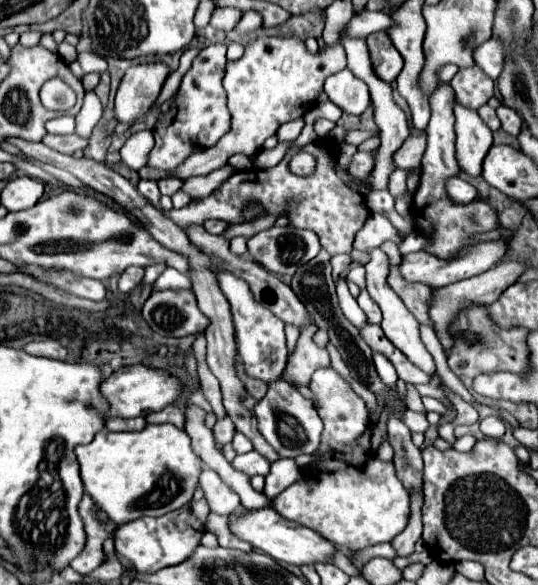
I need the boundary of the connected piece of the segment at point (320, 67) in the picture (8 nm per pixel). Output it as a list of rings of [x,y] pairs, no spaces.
[[[291,34],[291,36],[257,36],[255,40],[251,40],[245,46],[245,54],[243,54],[241,60],[227,62],[227,74],[223,76],[223,88],[227,90],[227,108],[231,112],[229,132],[211,150],[195,150],[195,154],[189,154],[187,160],[183,162],[183,166],[179,166],[179,170],[175,170],[175,174],[163,174],[163,170],[151,170],[151,166],[145,166],[137,172],[139,178],[159,182],[159,180],[171,176],[171,178],[185,180],[185,178],[191,178],[191,176],[209,174],[209,172],[217,170],[219,166],[225,166],[227,158],[231,154],[237,154],[237,152],[241,152],[245,156],[259,154],[263,150],[263,142],[269,136],[273,136],[281,124],[301,118],[307,110],[311,110],[317,104],[319,94],[323,92],[325,78],[345,68],[343,56],[345,54],[343,54],[343,44],[341,42],[337,42],[333,46],[325,46],[323,50],[317,50],[317,52],[309,52],[305,48],[305,44],[295,34]]]

